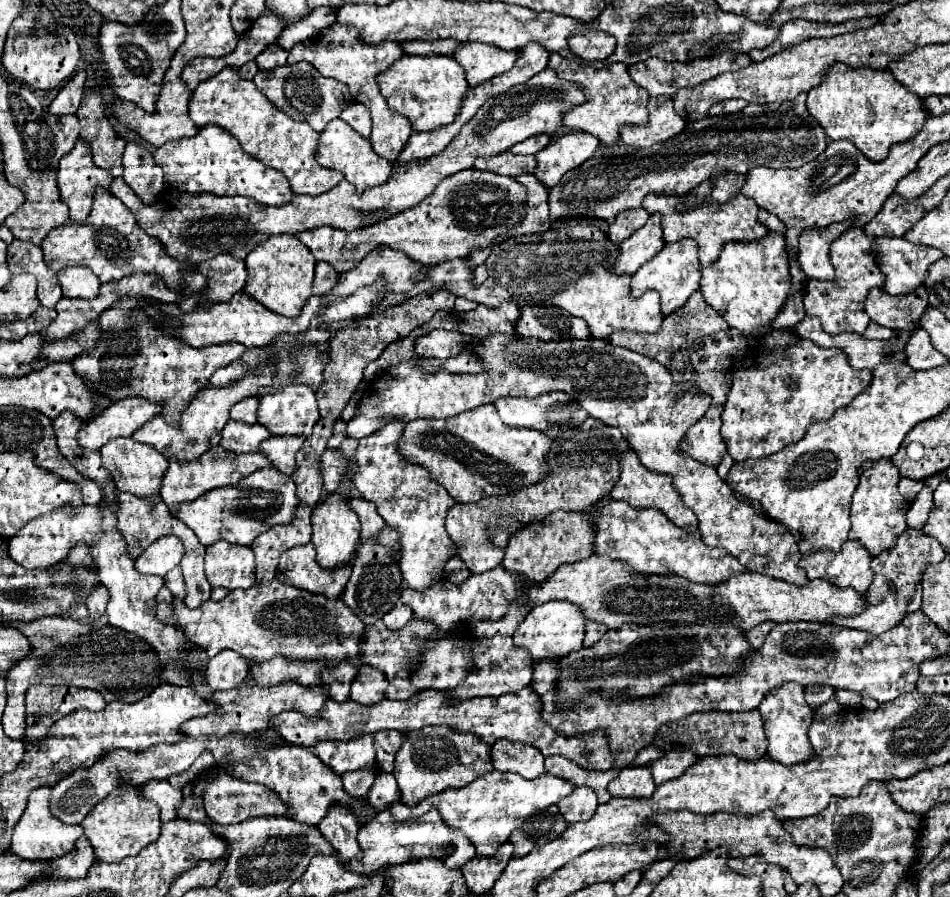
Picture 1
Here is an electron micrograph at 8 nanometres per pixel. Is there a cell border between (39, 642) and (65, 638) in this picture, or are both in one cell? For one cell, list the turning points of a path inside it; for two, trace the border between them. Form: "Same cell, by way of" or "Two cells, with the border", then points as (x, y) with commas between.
Same cell, by way of (54, 644)

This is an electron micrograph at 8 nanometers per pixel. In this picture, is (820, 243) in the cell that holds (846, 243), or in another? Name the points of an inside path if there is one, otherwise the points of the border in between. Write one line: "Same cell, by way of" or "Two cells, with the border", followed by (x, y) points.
Two cells, with the border (809, 280), (831, 281), (834, 278), (834, 266), (829, 256), (830, 245), (842, 233), (851, 229), (851, 226), (854, 225)

